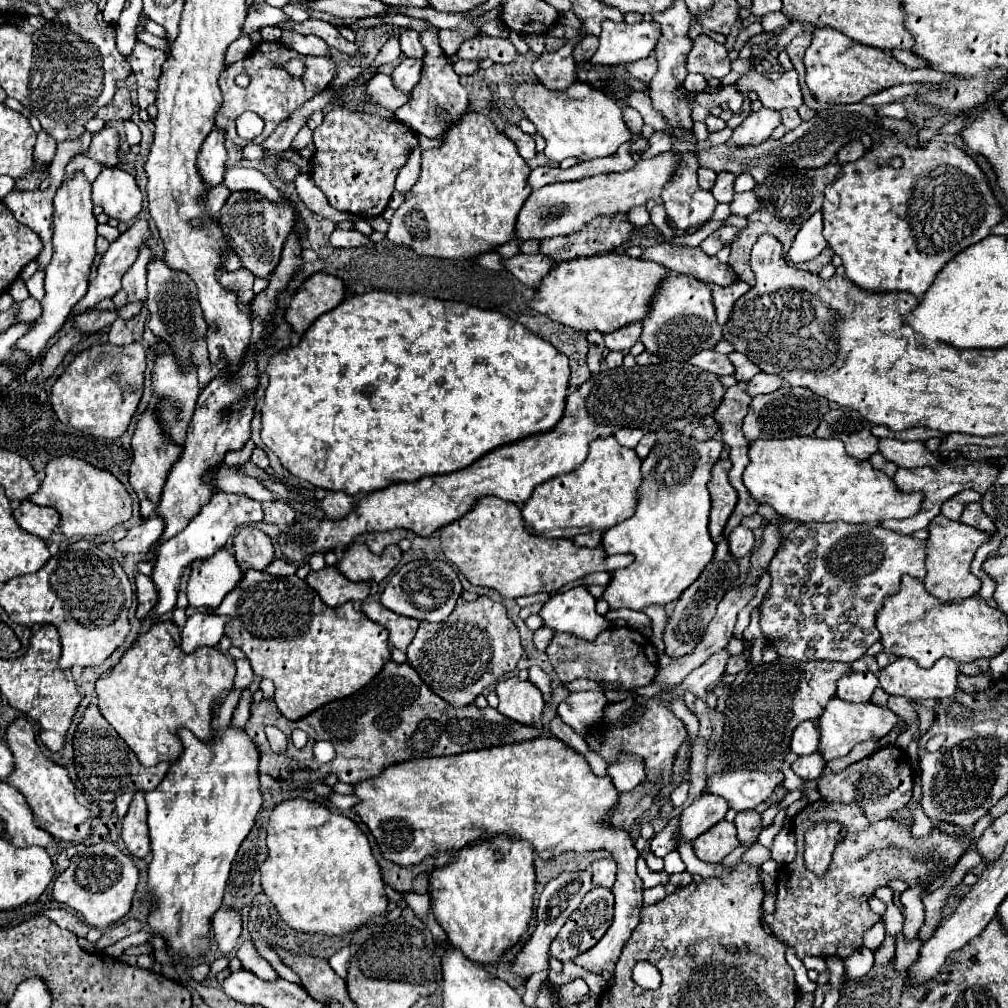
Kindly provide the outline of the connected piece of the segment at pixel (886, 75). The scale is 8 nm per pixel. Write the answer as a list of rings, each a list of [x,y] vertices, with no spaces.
[[[830,26],[816,28],[812,44],[808,46],[803,58],[806,84],[810,92],[816,96],[816,100],[822,104],[826,102],[852,104],[896,84],[906,84],[906,82],[932,82],[932,84],[940,82],[942,84],[942,82],[950,82],[956,76],[956,74],[948,74],[948,72],[940,72],[932,68],[912,70],[906,64],[898,62],[890,52],[858,44],[840,34],[834,36],[834,32],[836,30]]]

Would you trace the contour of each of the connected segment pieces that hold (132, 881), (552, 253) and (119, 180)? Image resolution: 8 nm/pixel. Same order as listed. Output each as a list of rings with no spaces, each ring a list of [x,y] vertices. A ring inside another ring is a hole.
[[[98,842],[70,858],[70,866],[54,880],[52,896],[56,902],[62,902],[80,912],[88,926],[104,930],[128,914],[136,884],[138,868],[134,860],[124,854],[114,842]],[[116,876],[120,880],[114,880]]]
[[[626,214],[616,218],[596,218],[588,230],[572,236],[548,238],[540,244],[540,252],[550,256],[554,262],[566,262],[580,256],[596,256],[602,252],[612,252],[624,242],[634,228],[630,226]]]
[[[103,167],[92,183],[92,202],[120,222],[130,222],[142,210],[142,193],[133,175],[117,167]]]

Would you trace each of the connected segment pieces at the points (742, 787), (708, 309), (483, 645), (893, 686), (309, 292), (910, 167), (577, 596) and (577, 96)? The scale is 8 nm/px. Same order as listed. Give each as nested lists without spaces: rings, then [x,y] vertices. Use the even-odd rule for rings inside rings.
[[[718,772],[710,774],[706,780],[706,792],[718,794],[730,802],[730,808],[736,812],[744,810],[756,810],[758,804],[766,802],[776,784],[784,780],[784,774],[780,778],[772,778],[772,774],[752,774],[752,772]]]
[[[670,272],[652,302],[652,314],[642,322],[640,342],[660,360],[690,360],[694,354],[714,348],[720,340],[722,326],[716,322],[710,286]]]
[[[478,596],[474,602],[458,598],[454,612],[438,624],[420,622],[406,654],[408,664],[428,688],[454,708],[460,708],[472,704],[482,690],[512,672],[522,656],[522,646],[518,628],[508,618],[506,608],[488,596]]]
[[[898,658],[880,670],[880,686],[888,694],[908,696],[912,700],[950,698],[956,690],[958,664],[952,658],[940,658],[932,668],[920,668],[914,660]]]
[[[318,272],[306,278],[292,294],[292,302],[286,308],[284,318],[294,328],[294,332],[302,336],[318,316],[336,308],[342,300],[344,282],[326,272]]]
[[[884,134],[882,142],[880,144],[874,144],[868,154],[864,154],[864,158],[856,160],[856,162],[850,162],[850,164],[844,164],[842,166],[842,176],[836,178],[826,190],[824,190],[824,238],[828,242],[828,246],[834,250],[836,256],[842,258],[842,264],[846,268],[846,278],[850,282],[854,282],[858,288],[866,290],[866,292],[900,292],[900,290],[908,290],[910,294],[914,294],[918,300],[922,300],[922,296],[926,294],[926,290],[934,284],[934,278],[938,276],[938,272],[954,258],[958,256],[960,252],[964,252],[970,244],[976,244],[984,238],[988,238],[992,232],[992,226],[996,226],[998,222],[1004,220],[1004,210],[1000,206],[1000,202],[996,200],[990,184],[988,184],[988,178],[986,174],[982,172],[982,168],[978,166],[978,162],[968,156],[962,148],[954,146],[954,144],[948,144],[948,142],[930,142],[926,148],[920,148],[920,150],[910,150],[908,146],[904,146],[902,142],[898,142],[898,138],[894,138],[892,134]],[[894,156],[900,156],[904,160],[904,166],[902,168],[892,168],[890,166],[890,160]]]
[[[576,586],[568,592],[554,594],[538,612],[546,628],[556,632],[576,634],[584,640],[596,638],[600,630],[606,630],[610,622],[596,612],[596,598],[586,586]]]
[[[574,82],[562,92],[548,90],[540,84],[522,84],[514,98],[524,110],[526,118],[538,128],[538,134],[546,140],[544,154],[550,162],[562,162],[566,158],[578,158],[584,162],[600,156],[612,156],[632,138],[618,102],[604,96],[590,84]]]

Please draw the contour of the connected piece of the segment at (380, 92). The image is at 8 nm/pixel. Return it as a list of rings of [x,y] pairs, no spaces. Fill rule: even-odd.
[[[380,72],[368,82],[366,92],[374,102],[378,102],[382,108],[388,108],[388,110],[398,110],[400,106],[408,104],[412,98],[410,92],[402,92],[394,86],[392,76],[386,76]]]

